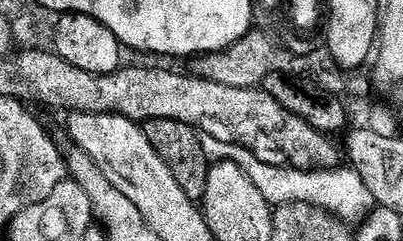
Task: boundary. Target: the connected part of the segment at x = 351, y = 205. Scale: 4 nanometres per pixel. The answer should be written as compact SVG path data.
M259 164L257 169L260 174L267 174L271 181L257 182L258 190L265 195L266 202L279 207L283 203L304 203L312 204L323 211L328 211L337 217L351 221L356 217L363 217L367 214L368 196L366 184L360 177L358 171L350 167L318 168L315 171L296 170L294 167L267 167Z

